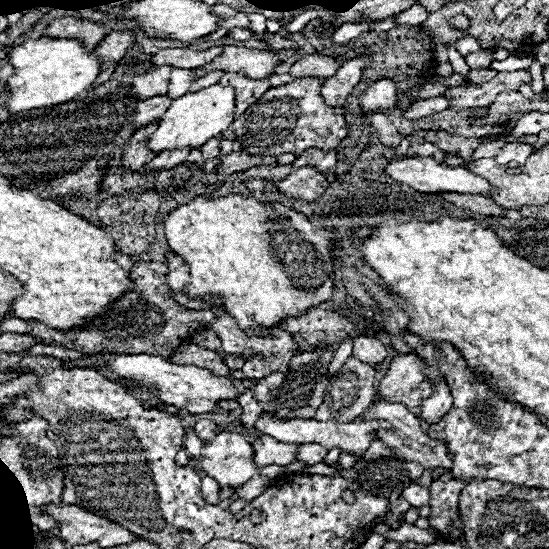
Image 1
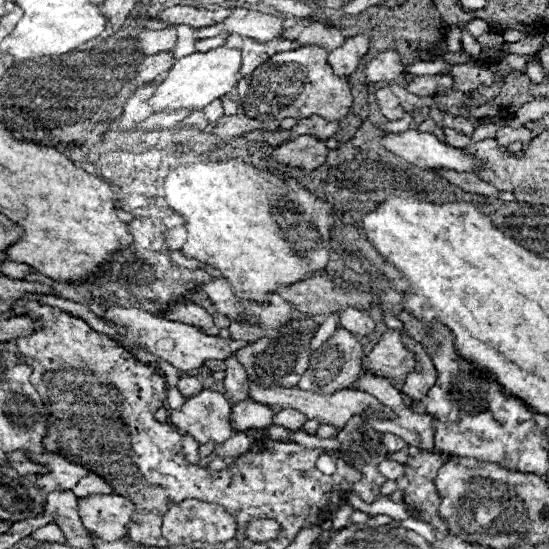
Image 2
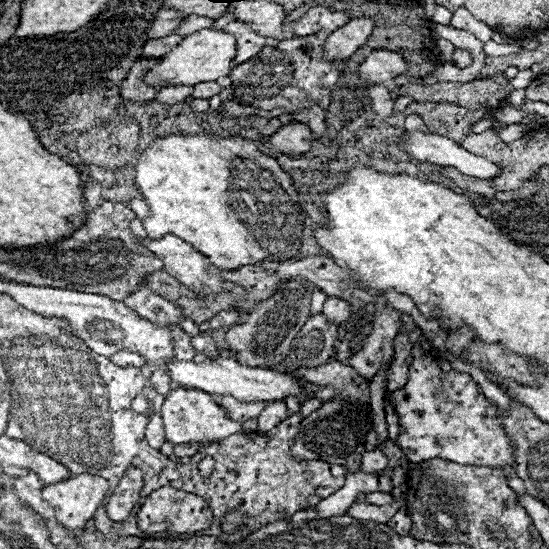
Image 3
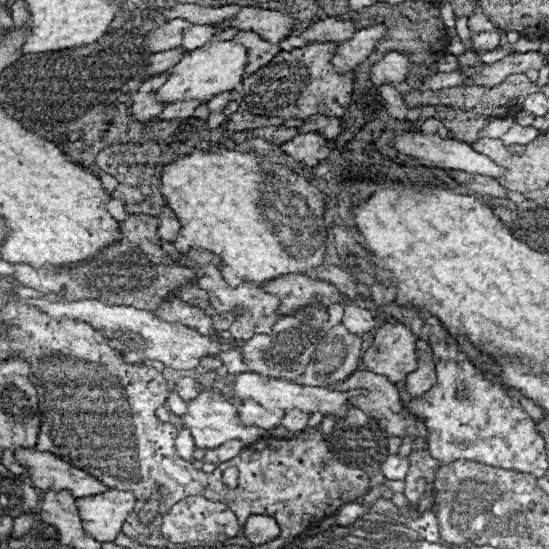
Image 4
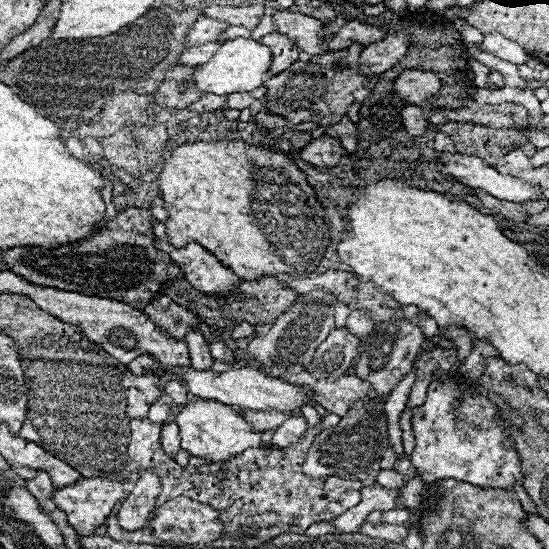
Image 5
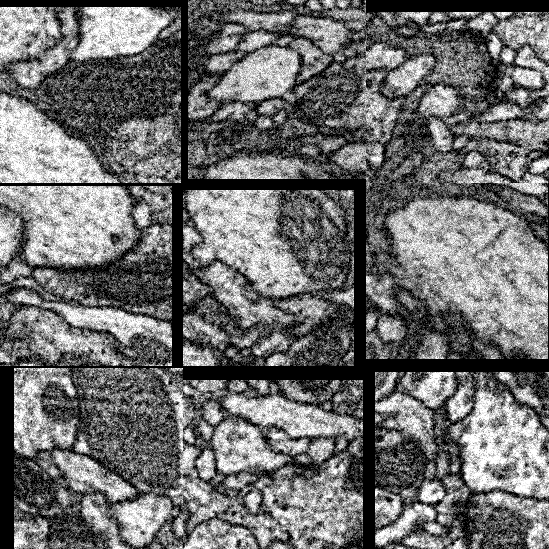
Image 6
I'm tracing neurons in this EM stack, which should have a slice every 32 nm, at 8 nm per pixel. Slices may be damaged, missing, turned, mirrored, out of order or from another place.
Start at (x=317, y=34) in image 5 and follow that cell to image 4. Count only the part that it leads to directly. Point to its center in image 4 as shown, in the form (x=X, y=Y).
(x=272, y=26)

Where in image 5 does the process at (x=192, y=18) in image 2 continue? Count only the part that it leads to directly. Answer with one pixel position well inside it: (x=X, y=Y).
(x=249, y=17)

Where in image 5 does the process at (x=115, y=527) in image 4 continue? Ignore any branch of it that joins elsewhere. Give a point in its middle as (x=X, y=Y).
(x=88, y=503)

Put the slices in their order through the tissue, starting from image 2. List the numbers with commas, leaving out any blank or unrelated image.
2, 1, 4, 6, 3, 5

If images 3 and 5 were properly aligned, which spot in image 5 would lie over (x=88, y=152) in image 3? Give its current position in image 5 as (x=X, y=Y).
(x=116, y=159)

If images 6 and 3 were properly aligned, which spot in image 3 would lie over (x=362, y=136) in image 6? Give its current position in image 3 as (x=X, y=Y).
(x=296, y=119)

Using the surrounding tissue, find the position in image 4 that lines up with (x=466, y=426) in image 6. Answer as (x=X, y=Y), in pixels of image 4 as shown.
(x=429, y=398)

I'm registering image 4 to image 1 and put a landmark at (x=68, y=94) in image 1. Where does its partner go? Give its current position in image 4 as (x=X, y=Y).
(x=77, y=42)

